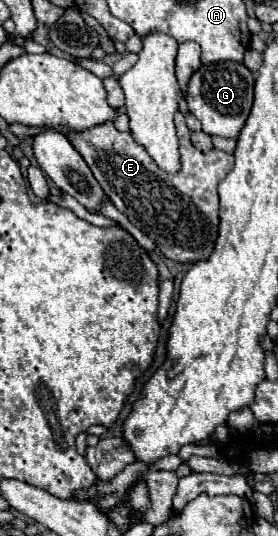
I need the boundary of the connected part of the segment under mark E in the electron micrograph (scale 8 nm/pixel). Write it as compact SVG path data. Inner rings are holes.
M180 111L176 113L174 123L178 129L182 161L182 169L174 175L158 169L146 149L140 147L130 133L120 133L112 123L102 123L86 133L70 131L68 137L116 209L120 209L142 233L146 233L168 259L196 263L206 259L214 249L220 223L216 187L234 167L234 157L218 149L208 153L194 149L190 143L190 131Z

